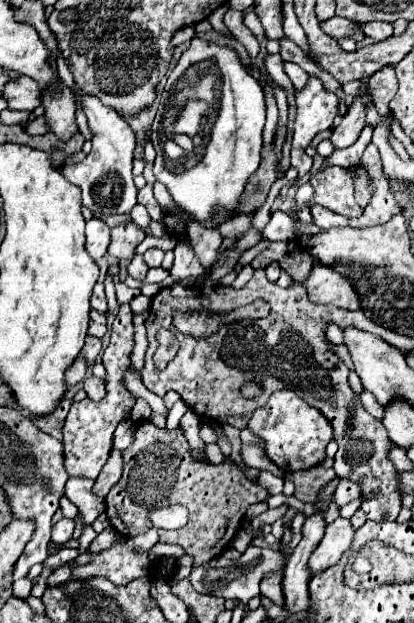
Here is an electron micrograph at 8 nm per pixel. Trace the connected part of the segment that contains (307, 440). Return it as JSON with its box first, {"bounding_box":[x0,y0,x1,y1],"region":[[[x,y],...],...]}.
{"bounding_box":[247,389,333,473],"region":[[[283,389],[279,393],[273,393],[269,403],[261,409],[257,409],[247,425],[255,435],[265,439],[267,443],[267,455],[269,459],[285,473],[289,471],[301,471],[307,467],[313,467],[325,459],[325,447],[333,439],[333,427],[323,417],[323,413],[301,397],[295,397],[293,389]]]}

